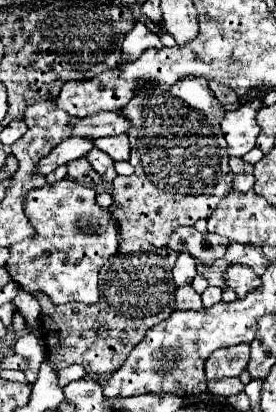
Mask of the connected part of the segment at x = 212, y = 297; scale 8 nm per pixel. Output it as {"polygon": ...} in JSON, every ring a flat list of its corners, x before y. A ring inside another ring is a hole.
{"polygon":[[214,286,206,288,206,290,204,290,204,294,202,294,204,308,210,308,210,306,218,304,218,302,220,302,220,296,222,296,222,288,214,288]]}

